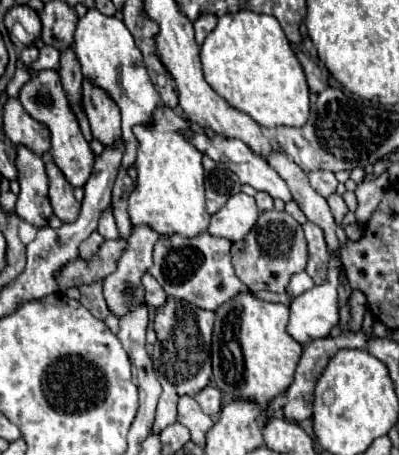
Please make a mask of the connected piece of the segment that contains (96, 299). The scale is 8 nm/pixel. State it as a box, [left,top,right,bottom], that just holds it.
[77,279,109,319]

